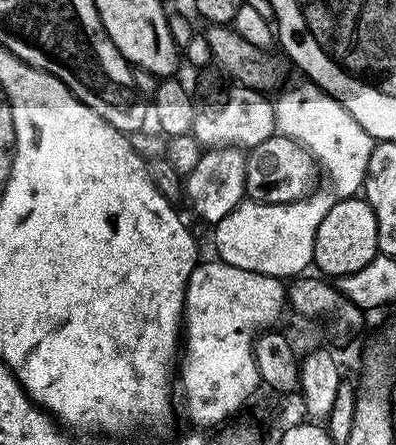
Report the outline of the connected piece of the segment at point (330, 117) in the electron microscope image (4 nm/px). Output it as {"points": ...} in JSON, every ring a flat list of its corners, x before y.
{"points":[[302,80,299,86,285,90,272,102,277,133,284,138,298,139,317,162,324,181,305,198,297,198,294,202,268,204,244,200,232,213,224,216,224,220,220,220,213,230,219,259,236,268,290,280,311,269,316,228,320,228,320,220,328,216,328,208,332,208,332,204,336,204,340,198,355,197,363,189,368,172,368,156,372,156,376,142,368,132,364,132,364,128,360,128,360,124,356,124,356,120,352,120,350,113,332,95,323,92,313,82]]}

